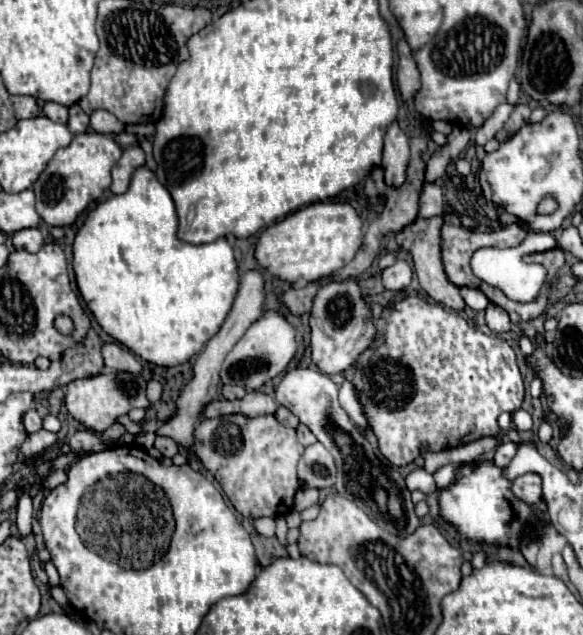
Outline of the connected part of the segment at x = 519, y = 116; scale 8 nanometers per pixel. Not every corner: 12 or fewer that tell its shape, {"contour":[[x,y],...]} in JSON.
{"contour":[[517,104],[505,122],[505,134],[513,136],[529,122],[531,108]]}

